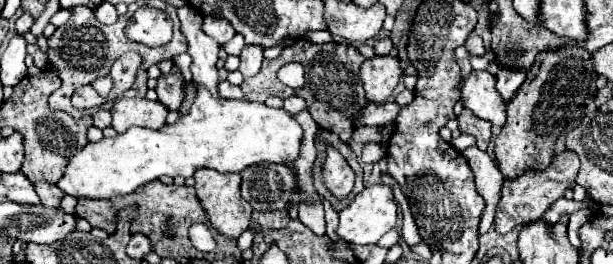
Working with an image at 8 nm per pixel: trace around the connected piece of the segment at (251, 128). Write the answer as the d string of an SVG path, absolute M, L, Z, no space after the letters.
M195 87L197 97L193 107L185 117L177 119L175 125L165 125L157 131L131 127L113 139L103 137L97 143L87 143L71 157L57 185L77 199L111 199L129 195L163 175L191 177L197 167L211 167L219 173L239 173L261 161L289 165L299 157L303 129L289 111L283 107L267 107L265 103L215 99L207 89Z

